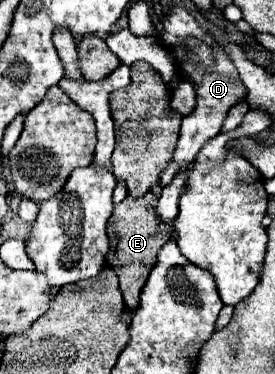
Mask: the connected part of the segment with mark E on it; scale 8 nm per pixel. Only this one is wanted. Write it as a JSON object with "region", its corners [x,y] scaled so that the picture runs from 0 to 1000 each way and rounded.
{"region":[[[538,513],[538,524],[509,535],[444,535],[415,551],[415,567],[393,588],[393,636],[400,636],[400,674],[393,674],[393,711],[429,733],[436,743],[436,775],[458,802],[465,824],[495,824],[509,807],[516,765],[545,733],[545,722],[567,706],[567,684],[582,663],[633,636],[633,604],[625,594],[582,594],[567,572],[575,529]]]}

